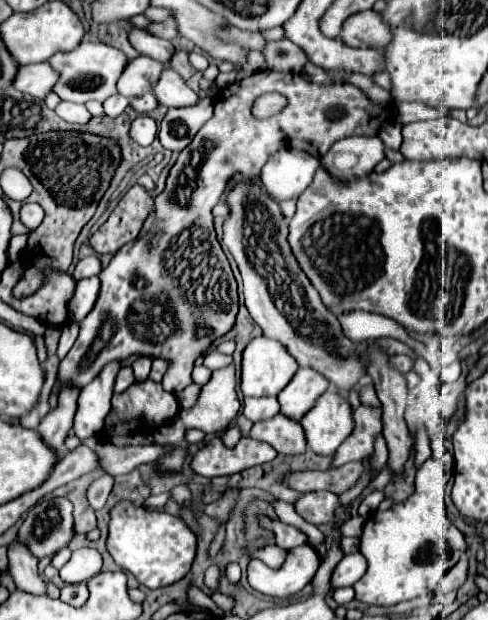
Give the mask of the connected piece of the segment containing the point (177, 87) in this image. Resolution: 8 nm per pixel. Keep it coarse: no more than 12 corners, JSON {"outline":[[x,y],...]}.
{"outline":[[176,71],[154,93],[164,107],[192,107],[200,97]]}

